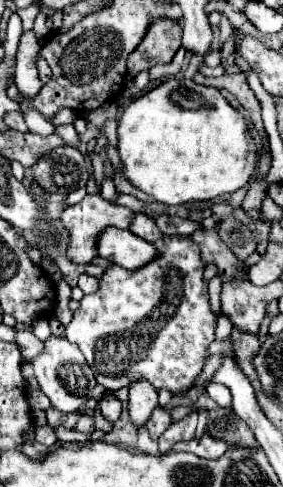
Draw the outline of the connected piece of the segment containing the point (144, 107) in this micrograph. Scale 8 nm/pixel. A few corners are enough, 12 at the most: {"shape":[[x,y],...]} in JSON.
{"shape":[[169,78],[119,116],[121,176],[161,204],[231,194],[245,116]]}

